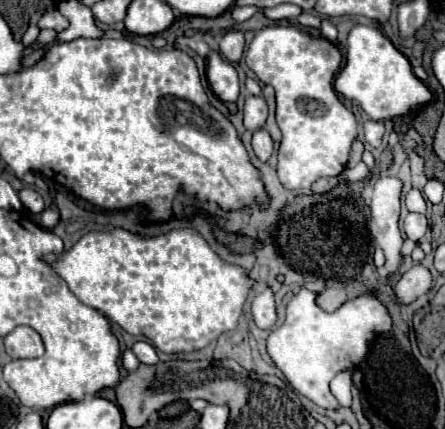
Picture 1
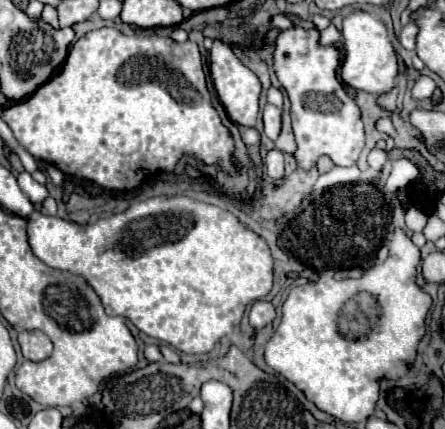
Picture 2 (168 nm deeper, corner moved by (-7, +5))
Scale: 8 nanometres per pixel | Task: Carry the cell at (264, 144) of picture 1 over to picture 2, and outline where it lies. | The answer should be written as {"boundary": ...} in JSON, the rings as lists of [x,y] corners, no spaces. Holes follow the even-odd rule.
{"boundary":[[[270,150],[266,156],[266,170],[272,180],[272,186],[282,186],[284,184],[284,156],[278,150]]]}

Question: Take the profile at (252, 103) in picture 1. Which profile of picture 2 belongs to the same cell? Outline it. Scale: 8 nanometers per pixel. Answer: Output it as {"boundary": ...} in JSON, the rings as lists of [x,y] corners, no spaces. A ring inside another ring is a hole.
{"boundary":[[[266,104],[264,108],[264,132],[270,140],[276,140],[280,136],[280,128],[282,128],[282,110]]]}

